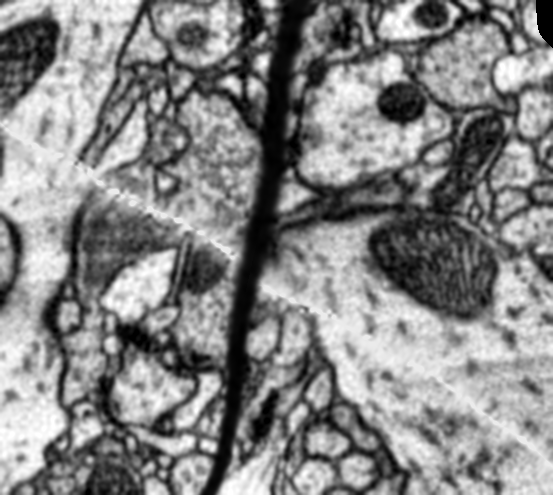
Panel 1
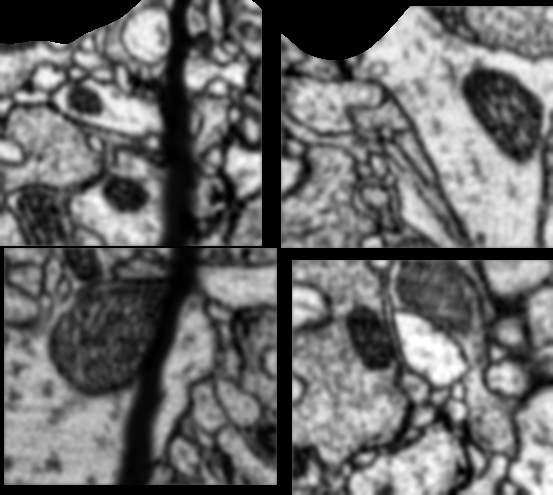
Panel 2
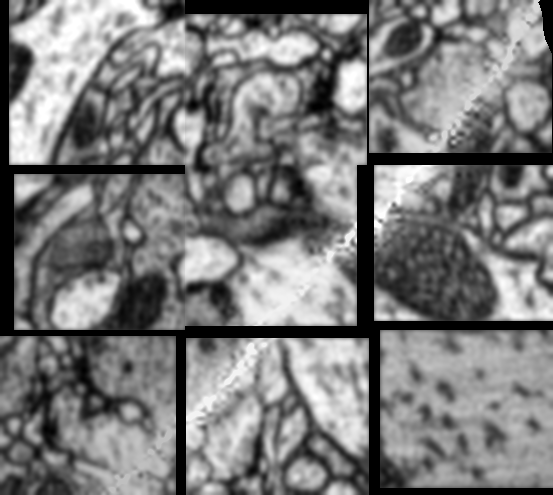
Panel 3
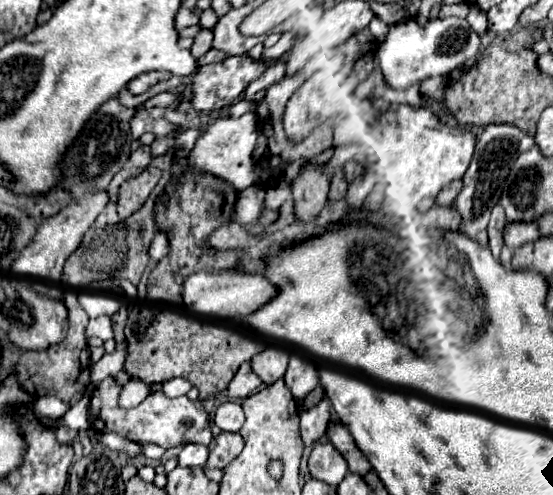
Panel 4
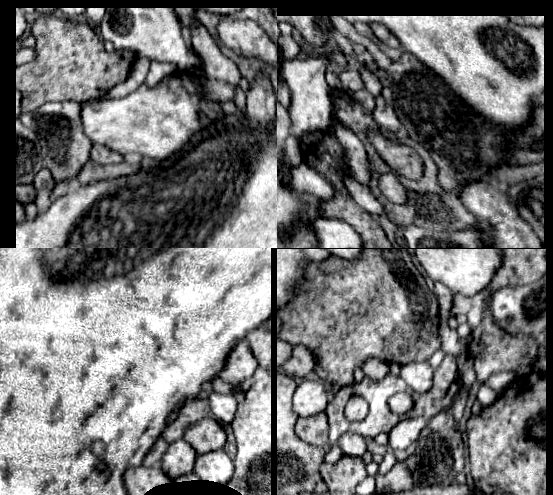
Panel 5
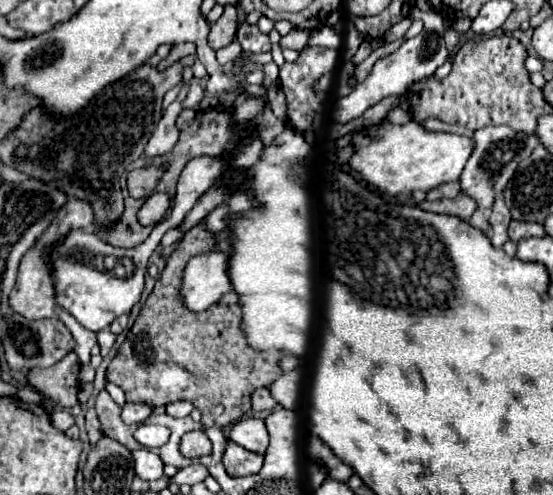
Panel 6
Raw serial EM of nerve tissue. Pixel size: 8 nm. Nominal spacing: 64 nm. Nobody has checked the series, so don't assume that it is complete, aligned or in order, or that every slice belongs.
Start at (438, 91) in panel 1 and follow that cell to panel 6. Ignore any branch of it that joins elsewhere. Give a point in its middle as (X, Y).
(489, 87)

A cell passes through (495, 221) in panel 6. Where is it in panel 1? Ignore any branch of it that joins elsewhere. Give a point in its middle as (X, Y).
(484, 198)

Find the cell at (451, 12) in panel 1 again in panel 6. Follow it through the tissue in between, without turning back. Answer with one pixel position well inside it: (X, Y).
(417, 59)

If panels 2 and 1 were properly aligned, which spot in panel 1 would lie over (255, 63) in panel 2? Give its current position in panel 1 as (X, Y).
(252, 4)

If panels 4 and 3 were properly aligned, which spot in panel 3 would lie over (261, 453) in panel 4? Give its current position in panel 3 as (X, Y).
(230, 477)

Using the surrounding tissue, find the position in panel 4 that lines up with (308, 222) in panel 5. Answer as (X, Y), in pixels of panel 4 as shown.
(220, 282)

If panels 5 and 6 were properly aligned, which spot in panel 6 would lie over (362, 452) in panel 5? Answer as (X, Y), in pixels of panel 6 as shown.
(186, 481)

